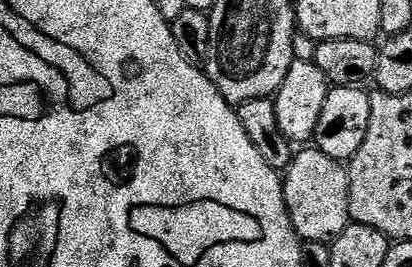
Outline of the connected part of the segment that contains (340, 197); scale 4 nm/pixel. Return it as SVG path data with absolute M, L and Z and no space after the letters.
M305 147L305 149L294 156L293 162L283 173L283 184L285 187L285 206L289 212L291 223L295 227L298 237L302 241L323 241L332 243L349 224L349 171L342 162L331 159L323 155L315 147Z

